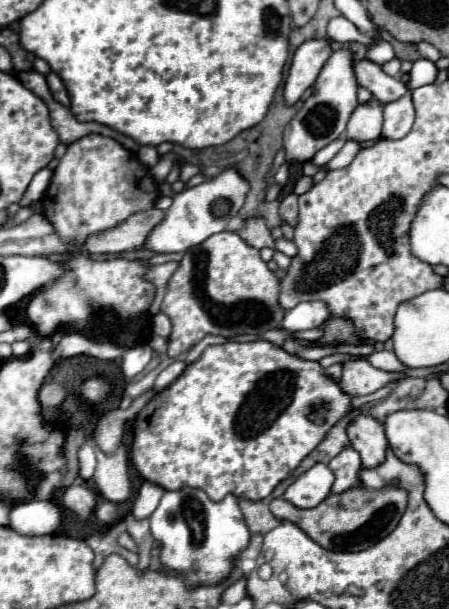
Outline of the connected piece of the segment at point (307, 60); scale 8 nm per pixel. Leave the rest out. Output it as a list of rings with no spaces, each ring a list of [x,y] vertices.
[[[313,38],[303,42],[291,62],[289,76],[285,80],[285,102],[293,106],[303,92],[313,86],[317,74],[321,72],[321,66],[329,60],[331,54],[331,40],[325,38]]]

